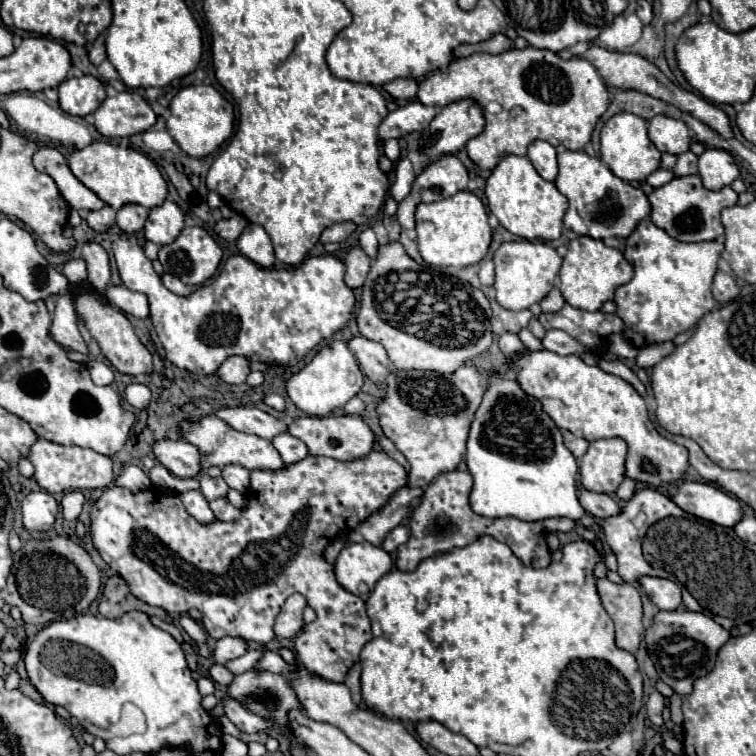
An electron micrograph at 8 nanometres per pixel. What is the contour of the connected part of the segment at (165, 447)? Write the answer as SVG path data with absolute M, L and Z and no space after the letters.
M161 439L153 443L155 459L177 477L197 477L201 471L199 451L183 439Z

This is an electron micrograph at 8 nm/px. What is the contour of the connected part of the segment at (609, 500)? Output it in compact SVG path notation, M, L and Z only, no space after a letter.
M581 487L579 491L579 501L583 505L583 509L593 515L593 517L609 517L609 515L617 515L617 511L621 509L619 503L611 497L611 495L605 495L605 493L593 493L593 491L587 491Z

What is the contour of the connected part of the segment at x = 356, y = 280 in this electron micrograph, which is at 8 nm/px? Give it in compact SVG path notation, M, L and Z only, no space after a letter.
M353 247L353 249L347 253L345 267L347 267L345 283L347 283L351 289L359 289L359 287L363 287L365 277L367 277L367 273L369 273L371 257L369 257L361 247Z

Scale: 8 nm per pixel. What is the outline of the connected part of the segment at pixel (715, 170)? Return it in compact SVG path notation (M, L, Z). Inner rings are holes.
M705 149L705 153L699 155L699 175L707 189L719 191L739 177L739 167L731 153L723 149Z

